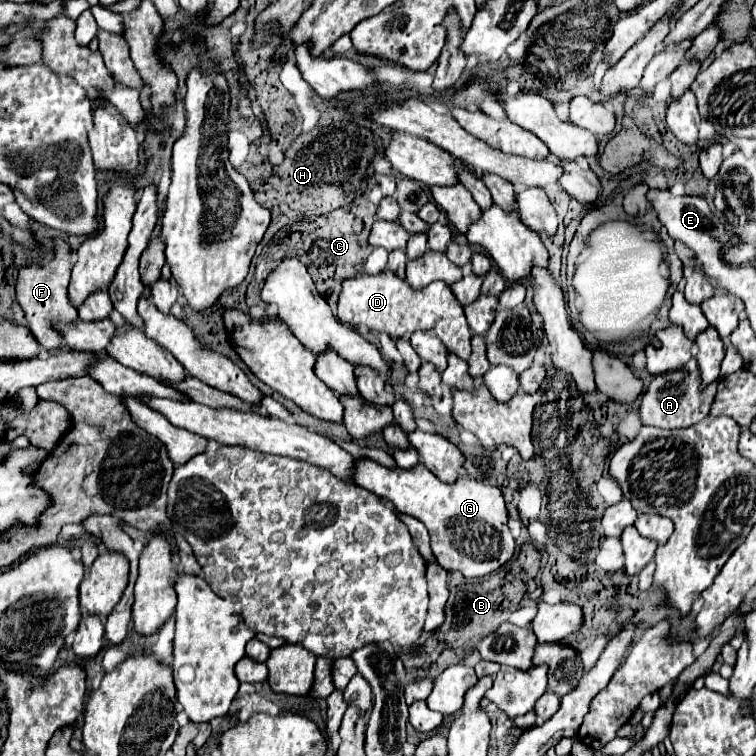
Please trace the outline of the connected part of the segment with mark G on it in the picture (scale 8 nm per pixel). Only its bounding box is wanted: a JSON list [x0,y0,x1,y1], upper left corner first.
[355,459,515,577]

